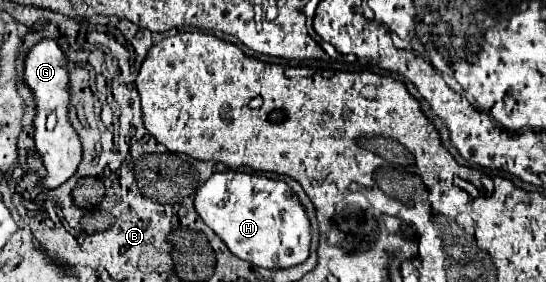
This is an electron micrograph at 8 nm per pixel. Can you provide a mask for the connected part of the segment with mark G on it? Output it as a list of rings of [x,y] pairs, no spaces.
[[[43,39],[37,45],[33,45],[25,55],[25,71],[23,71],[23,83],[31,89],[35,97],[35,149],[41,155],[43,161],[43,177],[39,185],[43,189],[55,189],[61,183],[65,183],[71,175],[75,175],[77,165],[81,161],[81,141],[67,121],[67,105],[69,105],[69,75],[67,75],[67,59],[59,45],[53,39]]]

